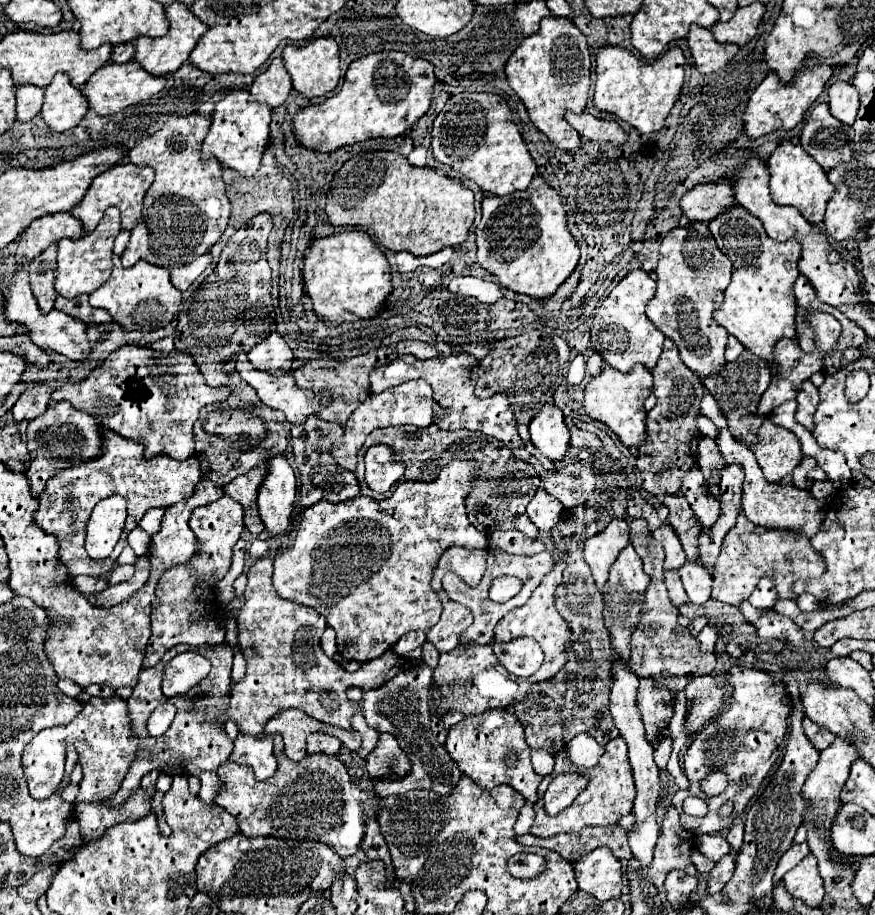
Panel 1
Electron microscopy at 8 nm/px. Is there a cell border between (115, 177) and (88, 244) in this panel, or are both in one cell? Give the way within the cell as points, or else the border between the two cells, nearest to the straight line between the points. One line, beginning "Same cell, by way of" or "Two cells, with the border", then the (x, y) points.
Two cells, with the border (85, 233), (92, 232), (98, 226), (100, 220), (104, 217), (104, 212), (110, 206), (117, 206), (120, 209), (122, 229)

